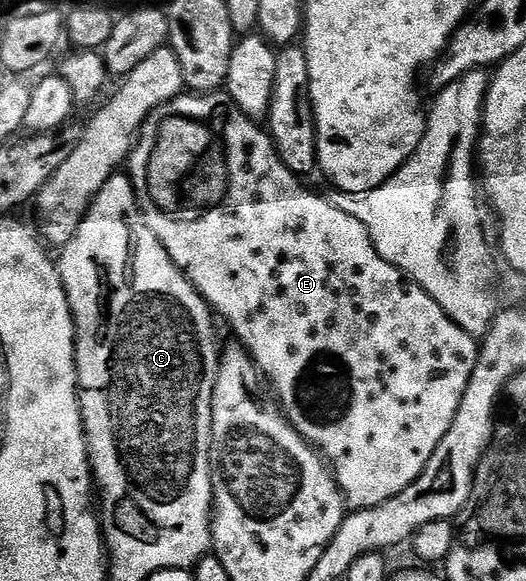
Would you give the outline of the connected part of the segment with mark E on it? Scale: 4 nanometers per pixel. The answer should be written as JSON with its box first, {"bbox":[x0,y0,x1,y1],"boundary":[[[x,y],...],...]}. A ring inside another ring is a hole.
{"bbox":[129,92,479,510],"boundary":[[[184,92],[171,102],[165,103],[163,106],[157,107],[143,123],[138,135],[137,141],[133,146],[133,153],[129,158],[129,177],[135,185],[135,198],[139,201],[139,211],[143,213],[143,220],[153,232],[153,236],[157,236],[157,240],[161,240],[161,244],[165,248],[165,252],[175,261],[177,268],[187,275],[190,282],[197,288],[197,292],[203,295],[203,299],[207,301],[208,306],[220,319],[231,325],[231,330],[236,334],[238,341],[244,350],[251,355],[259,371],[262,372],[264,379],[273,387],[274,393],[277,395],[277,401],[283,407],[283,413],[293,424],[293,428],[297,431],[305,441],[311,443],[324,459],[329,463],[339,485],[339,491],[343,493],[343,501],[351,510],[364,510],[365,508],[373,508],[377,504],[381,504],[385,500],[389,500],[393,496],[397,496],[405,488],[409,488],[409,484],[413,484],[413,480],[417,480],[417,476],[423,474],[423,469],[428,460],[433,456],[433,452],[437,448],[437,444],[441,444],[441,440],[445,436],[445,432],[449,432],[449,428],[453,424],[453,420],[459,411],[461,400],[465,396],[465,388],[469,384],[469,376],[473,376],[473,368],[475,361],[479,358],[479,346],[476,339],[460,328],[450,316],[441,308],[441,304],[437,304],[437,300],[433,300],[433,296],[429,296],[429,292],[425,292],[425,288],[421,288],[416,282],[412,282],[406,274],[403,274],[393,264],[389,264],[389,260],[385,260],[377,252],[377,248],[373,244],[373,240],[369,236],[369,232],[365,228],[365,224],[361,224],[361,220],[357,220],[353,216],[349,216],[349,212],[341,212],[341,208],[337,208],[330,197],[322,198],[319,194],[314,194],[311,190],[306,190],[302,186],[300,179],[289,168],[285,168],[285,164],[281,160],[281,156],[275,150],[275,143],[272,142],[270,133],[256,119],[245,116],[231,101],[231,95],[226,92]]]}

